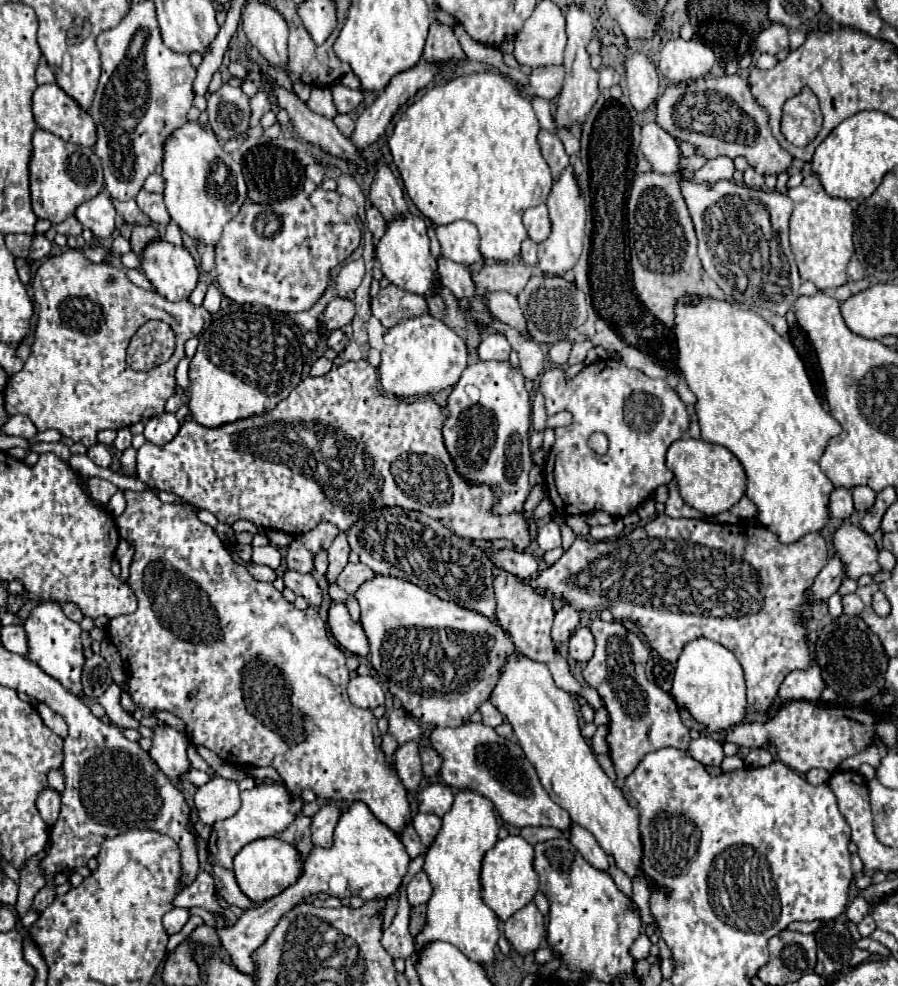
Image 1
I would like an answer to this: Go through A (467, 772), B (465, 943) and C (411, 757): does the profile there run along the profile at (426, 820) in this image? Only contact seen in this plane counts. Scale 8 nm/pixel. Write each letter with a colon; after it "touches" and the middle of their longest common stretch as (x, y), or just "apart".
A: apart
B: touches (436, 834)
C: apart

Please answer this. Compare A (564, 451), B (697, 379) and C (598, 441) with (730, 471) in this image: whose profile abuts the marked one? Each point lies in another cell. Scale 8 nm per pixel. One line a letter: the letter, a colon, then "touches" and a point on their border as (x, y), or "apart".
A: touches (666, 454)
B: touches (734, 455)
C: apart

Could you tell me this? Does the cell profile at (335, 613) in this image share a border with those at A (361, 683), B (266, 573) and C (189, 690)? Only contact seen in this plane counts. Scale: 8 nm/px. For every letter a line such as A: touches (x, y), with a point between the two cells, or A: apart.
A: apart
B: apart
C: touches (340, 646)

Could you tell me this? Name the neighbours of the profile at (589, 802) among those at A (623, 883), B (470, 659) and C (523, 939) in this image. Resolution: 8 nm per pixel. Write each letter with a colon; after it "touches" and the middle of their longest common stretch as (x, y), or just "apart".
A: touches (622, 870)
B: touches (500, 674)
C: apart

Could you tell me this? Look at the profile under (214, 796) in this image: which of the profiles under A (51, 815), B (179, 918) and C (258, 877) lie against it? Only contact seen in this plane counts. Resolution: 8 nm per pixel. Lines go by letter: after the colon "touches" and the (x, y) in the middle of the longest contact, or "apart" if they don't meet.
A: apart
B: apart
C: apart

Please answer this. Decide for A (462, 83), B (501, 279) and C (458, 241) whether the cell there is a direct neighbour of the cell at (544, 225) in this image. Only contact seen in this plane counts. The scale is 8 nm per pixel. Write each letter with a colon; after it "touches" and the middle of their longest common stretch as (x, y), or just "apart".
A: touches (522, 217)
B: apart
C: apart

